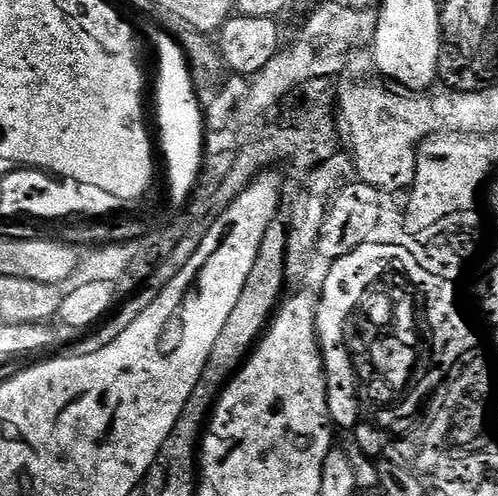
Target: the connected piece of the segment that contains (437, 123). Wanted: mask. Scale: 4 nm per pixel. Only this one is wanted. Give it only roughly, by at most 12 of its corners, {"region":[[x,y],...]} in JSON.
{"region":[[367,47],[336,78],[357,179],[407,191],[445,127],[426,94],[392,89]]}

